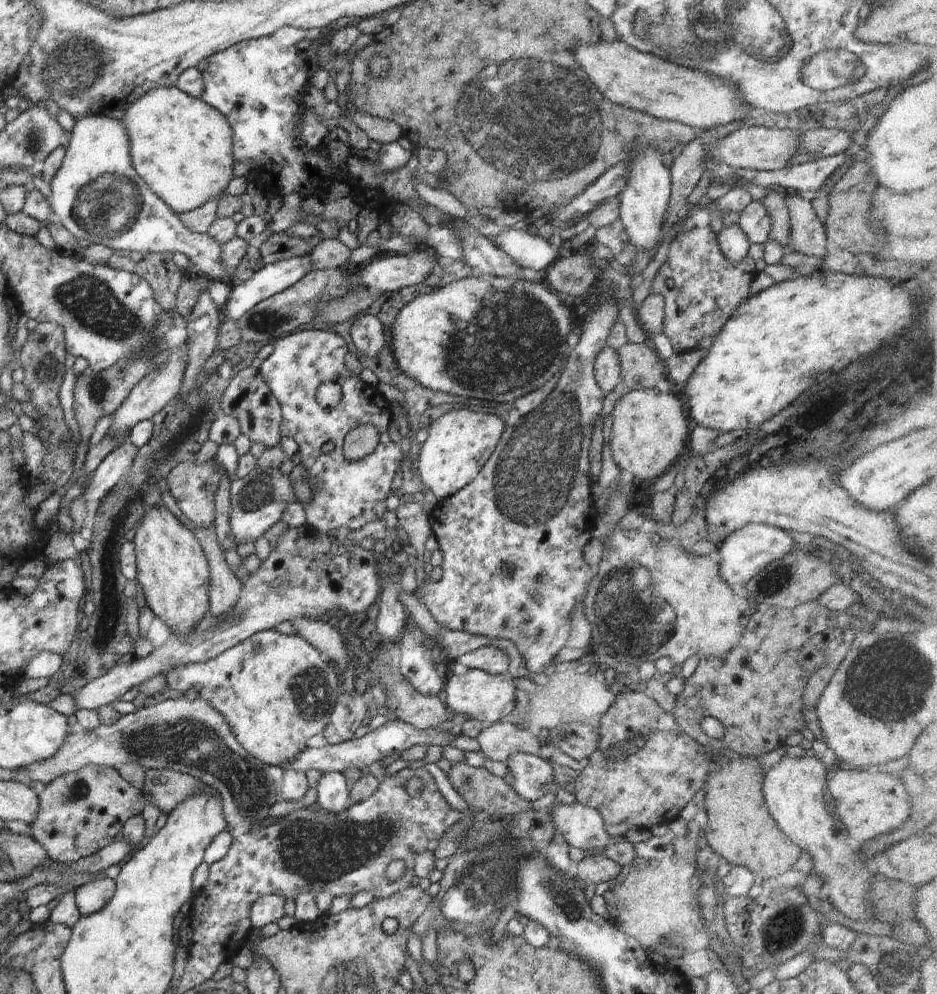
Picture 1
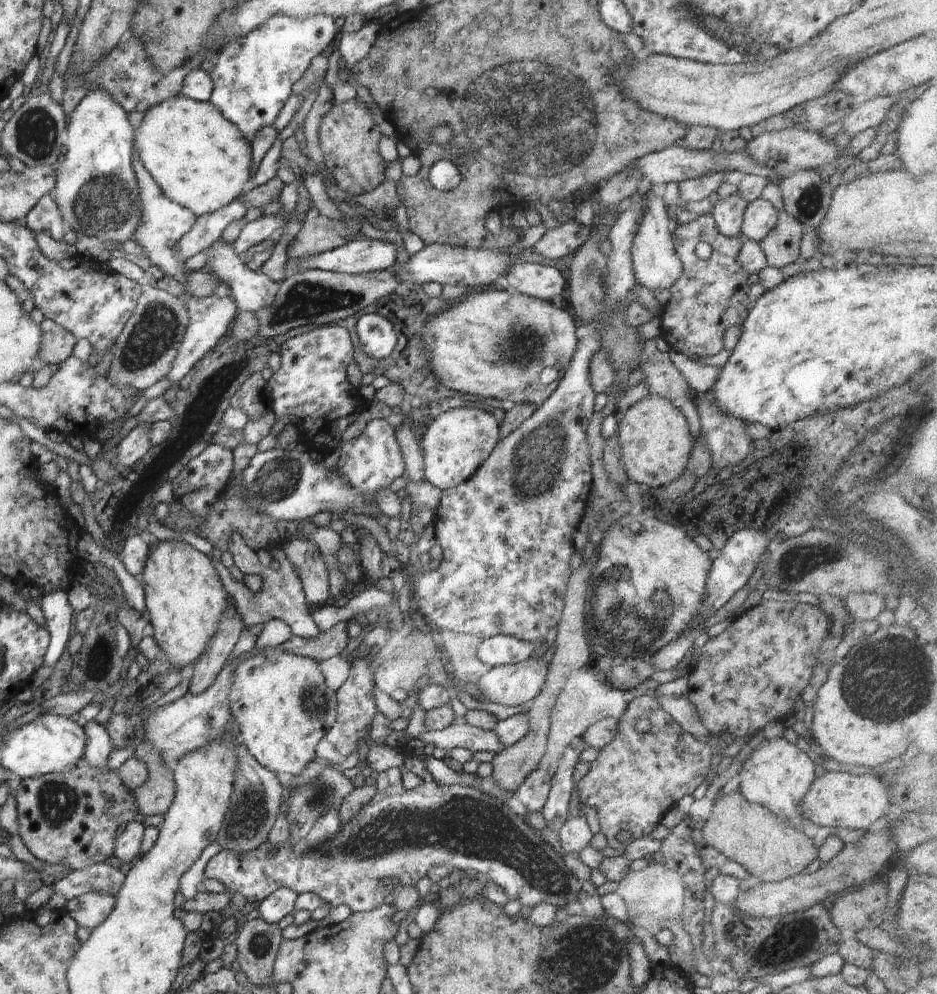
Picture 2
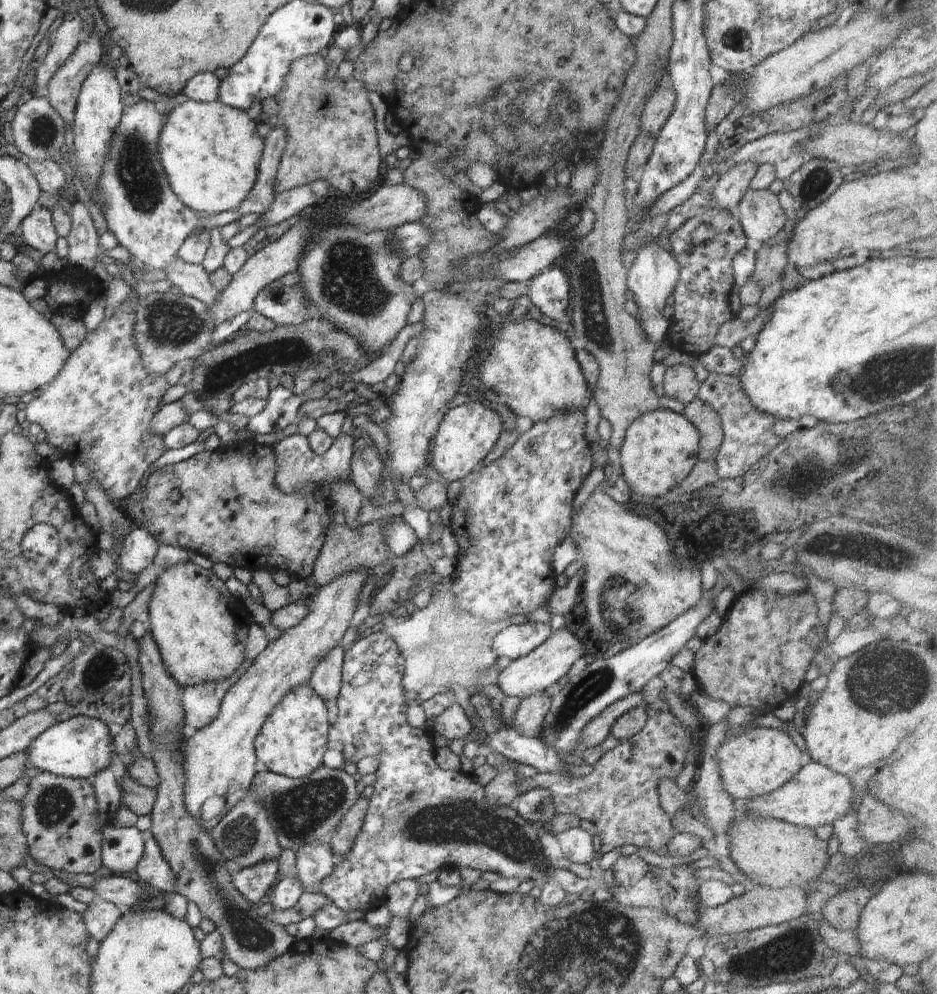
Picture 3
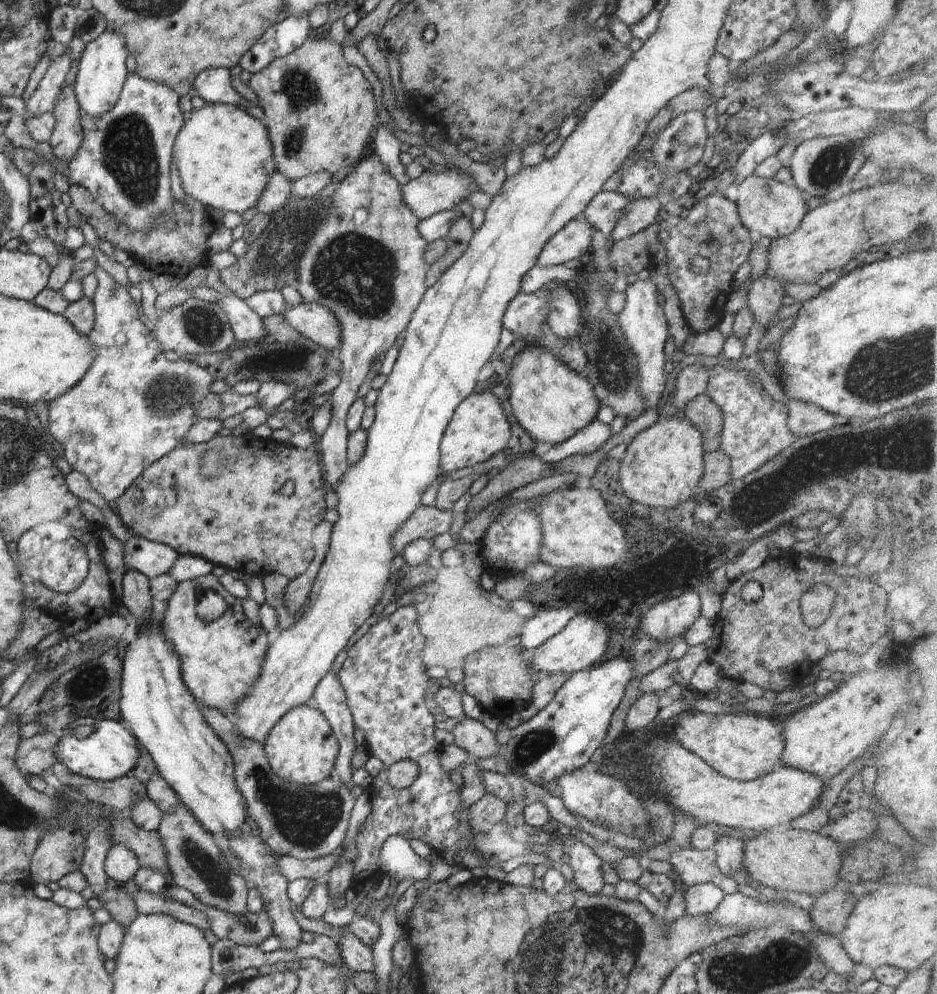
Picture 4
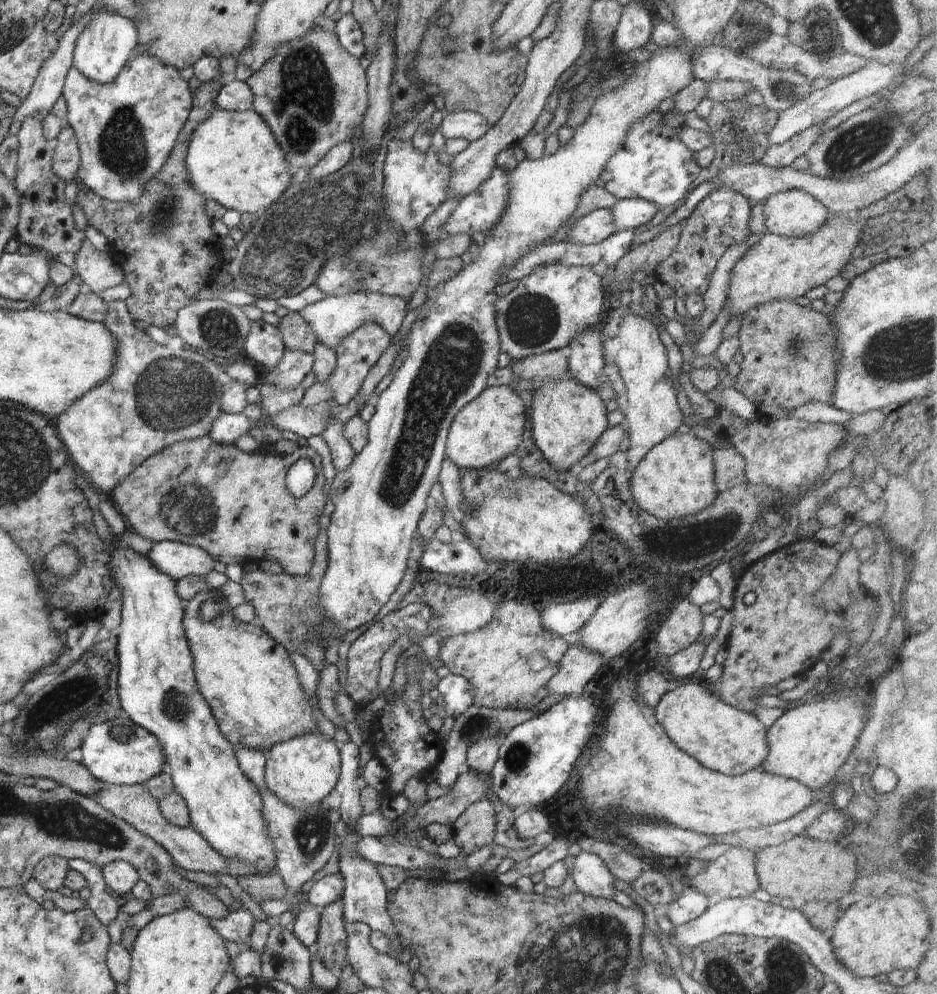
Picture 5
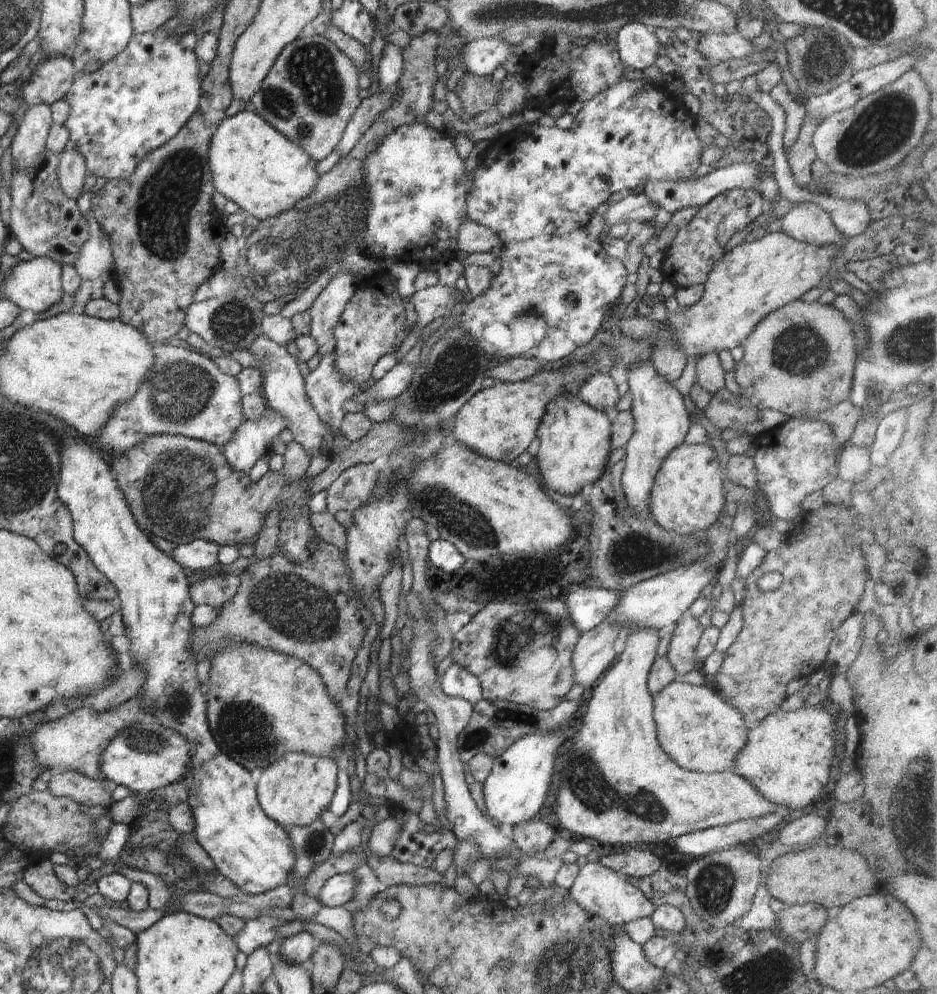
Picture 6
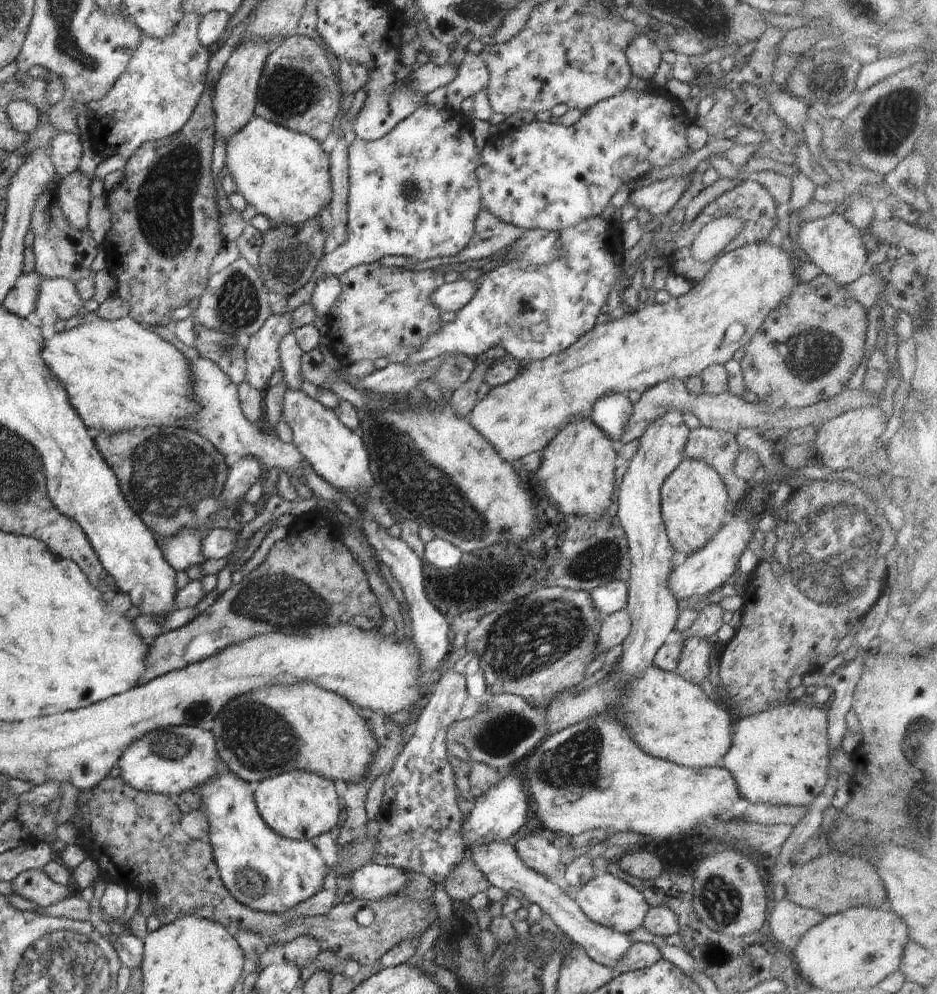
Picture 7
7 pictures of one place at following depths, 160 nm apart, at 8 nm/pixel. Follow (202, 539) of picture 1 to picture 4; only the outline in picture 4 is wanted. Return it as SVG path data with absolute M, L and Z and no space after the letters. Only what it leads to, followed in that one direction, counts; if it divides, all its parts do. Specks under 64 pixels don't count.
M198 700L196 704L232 755L235 781L246 799L248 818L271 852L278 857L294 857L301 861L328 858L342 844L348 828L356 799L350 786L340 780L334 782L332 776L307 787L283 781L270 768L263 745L242 736L224 713Z

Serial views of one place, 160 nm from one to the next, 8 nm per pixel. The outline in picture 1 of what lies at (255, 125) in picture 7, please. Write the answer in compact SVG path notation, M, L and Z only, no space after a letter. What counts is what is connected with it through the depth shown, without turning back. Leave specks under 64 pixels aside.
M177 86L152 89L136 102L125 106L124 110L125 116L120 122L125 126L128 133L134 170L146 181L150 190L152 190L158 198L161 198L176 214L189 213L201 207L203 204L206 204L208 201L214 200L214 198L223 197L224 190L228 188L228 184L230 184L230 181L234 178L232 169L235 163L235 158L233 157L233 132L223 114L220 114L218 110L206 104L202 99L182 92Z

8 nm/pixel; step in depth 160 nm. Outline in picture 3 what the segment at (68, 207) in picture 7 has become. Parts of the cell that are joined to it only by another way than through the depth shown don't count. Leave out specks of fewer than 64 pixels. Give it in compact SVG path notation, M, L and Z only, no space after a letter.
M82 34L82 40L72 56L51 76L47 84L46 97L51 107L61 116L64 124L73 126L76 101L84 79L92 67L100 63L105 54L98 35Z

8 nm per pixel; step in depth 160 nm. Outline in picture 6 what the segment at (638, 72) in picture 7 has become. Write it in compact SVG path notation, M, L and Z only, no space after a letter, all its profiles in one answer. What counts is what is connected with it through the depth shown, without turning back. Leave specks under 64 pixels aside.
M634 22L625 25L615 40L619 58L624 65L642 71L656 62L661 45L654 28Z

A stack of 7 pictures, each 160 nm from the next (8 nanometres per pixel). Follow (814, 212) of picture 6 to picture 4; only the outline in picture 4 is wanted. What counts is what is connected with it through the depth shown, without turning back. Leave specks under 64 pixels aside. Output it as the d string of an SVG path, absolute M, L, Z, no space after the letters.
M750 175L739 183L738 197L735 200L742 224L756 237L766 236L774 240L792 234L809 211L806 209L806 196L796 185L781 183L776 179Z

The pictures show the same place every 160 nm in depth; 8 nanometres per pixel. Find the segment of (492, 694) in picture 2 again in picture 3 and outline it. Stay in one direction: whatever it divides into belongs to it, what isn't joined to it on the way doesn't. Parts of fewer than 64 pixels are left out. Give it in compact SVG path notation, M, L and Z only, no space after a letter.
M566 627L556 630L532 652L513 660L504 670L499 672L498 686L504 691L506 696L516 696L516 698L526 698L531 694L543 693L546 688L554 682L561 682L566 676L574 662L579 658L585 657L586 649L582 641Z

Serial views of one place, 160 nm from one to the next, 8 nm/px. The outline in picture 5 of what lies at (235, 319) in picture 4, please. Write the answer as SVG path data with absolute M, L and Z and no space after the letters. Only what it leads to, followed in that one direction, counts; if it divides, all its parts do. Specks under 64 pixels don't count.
M262 319L250 322L250 334L244 340L243 356L258 364L263 373L272 372L286 351L278 327Z

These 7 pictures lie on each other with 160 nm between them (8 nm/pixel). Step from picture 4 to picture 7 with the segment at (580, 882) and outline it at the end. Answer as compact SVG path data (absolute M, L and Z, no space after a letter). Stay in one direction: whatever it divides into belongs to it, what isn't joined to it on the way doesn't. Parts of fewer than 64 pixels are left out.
M608 872L594 876L594 878L584 882L573 896L573 899L589 920L592 920L595 924L606 926L606 928L612 928L614 932L622 932L622 934L631 934L642 927L646 914L651 910L648 900L636 888Z

